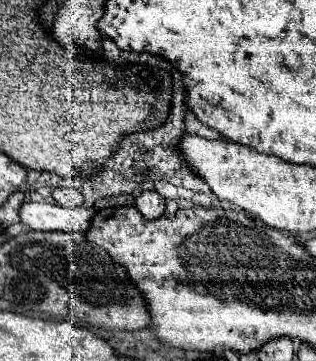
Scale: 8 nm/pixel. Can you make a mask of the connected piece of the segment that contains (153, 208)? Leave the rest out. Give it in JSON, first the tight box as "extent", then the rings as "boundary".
{"extent":[139,191,167,219],"boundary":[[[143,191],[139,195],[139,211],[145,219],[159,219],[165,213],[167,201],[157,191]]]}

